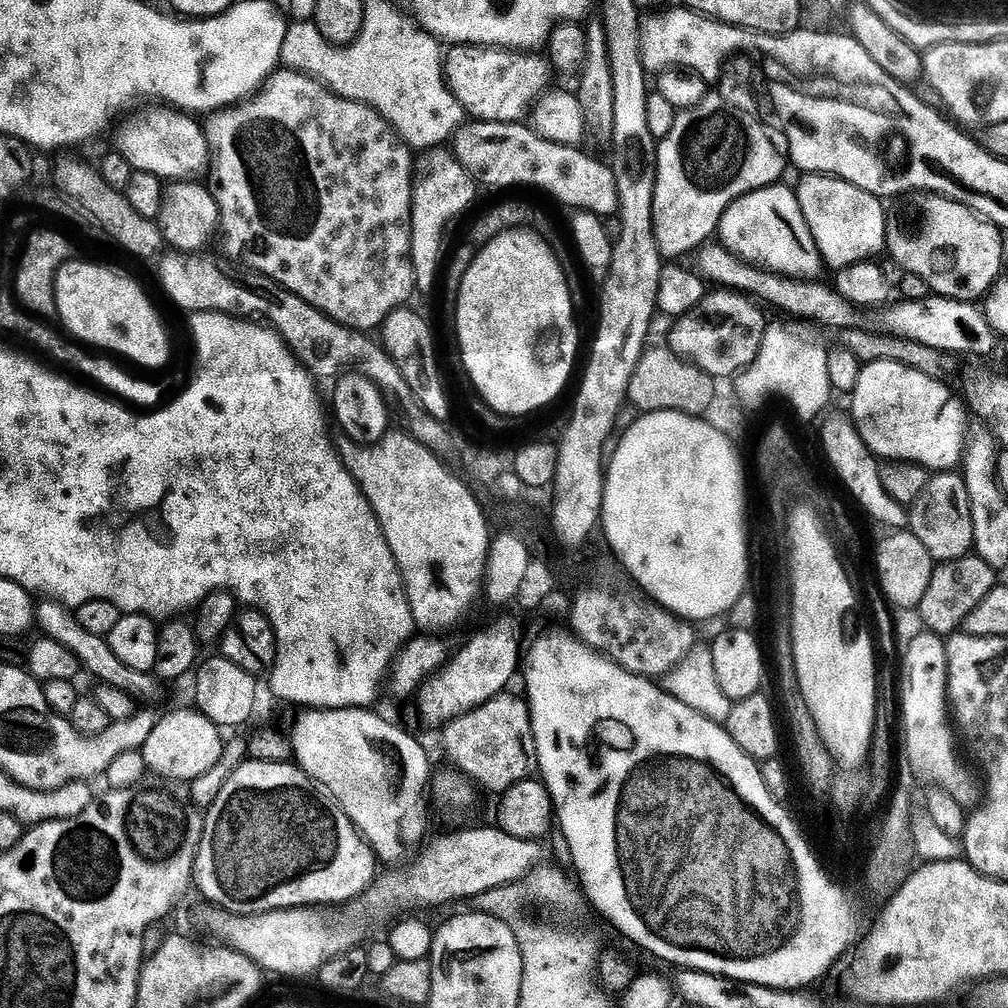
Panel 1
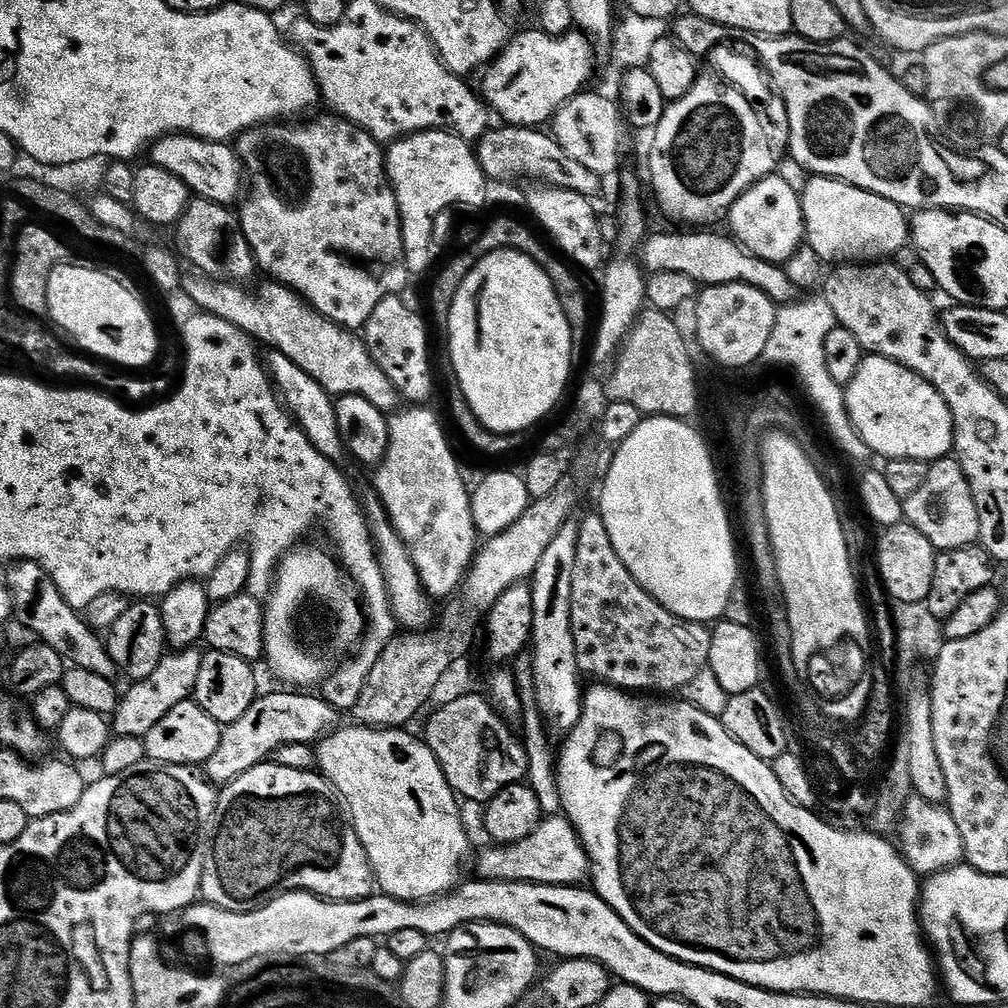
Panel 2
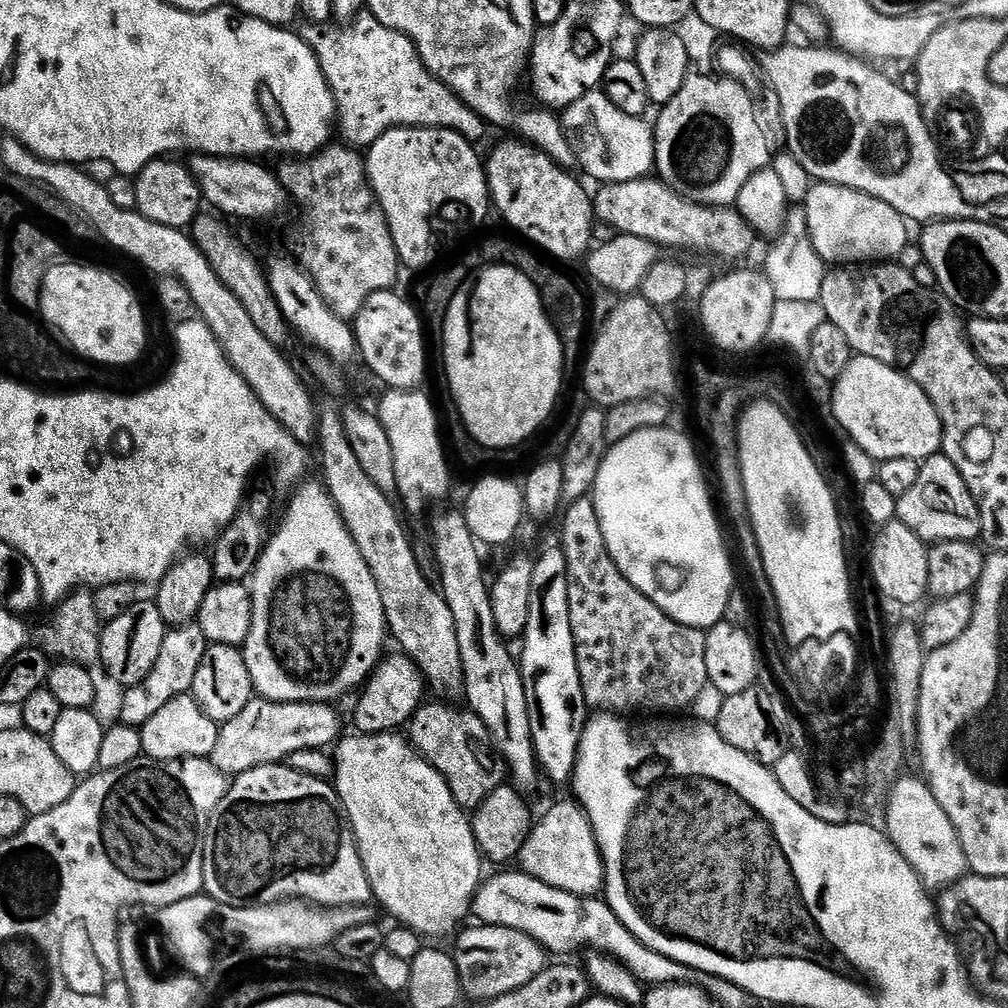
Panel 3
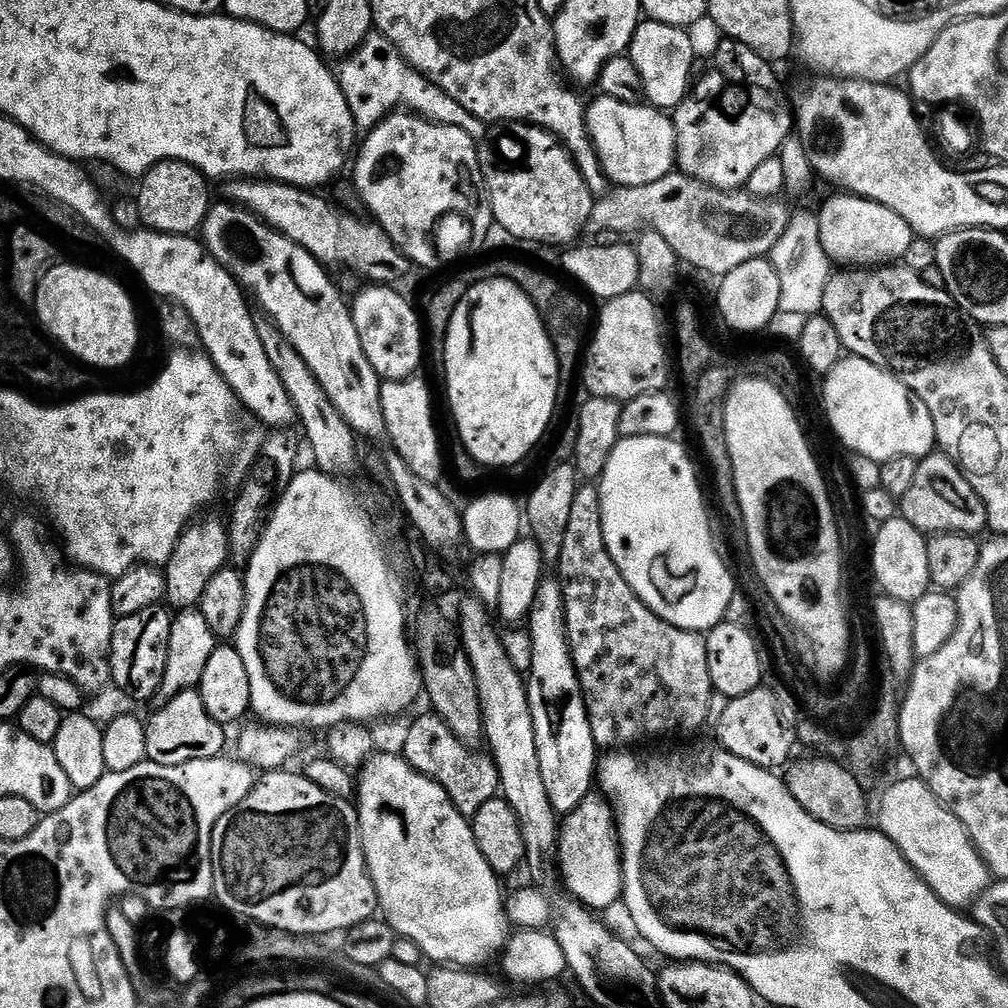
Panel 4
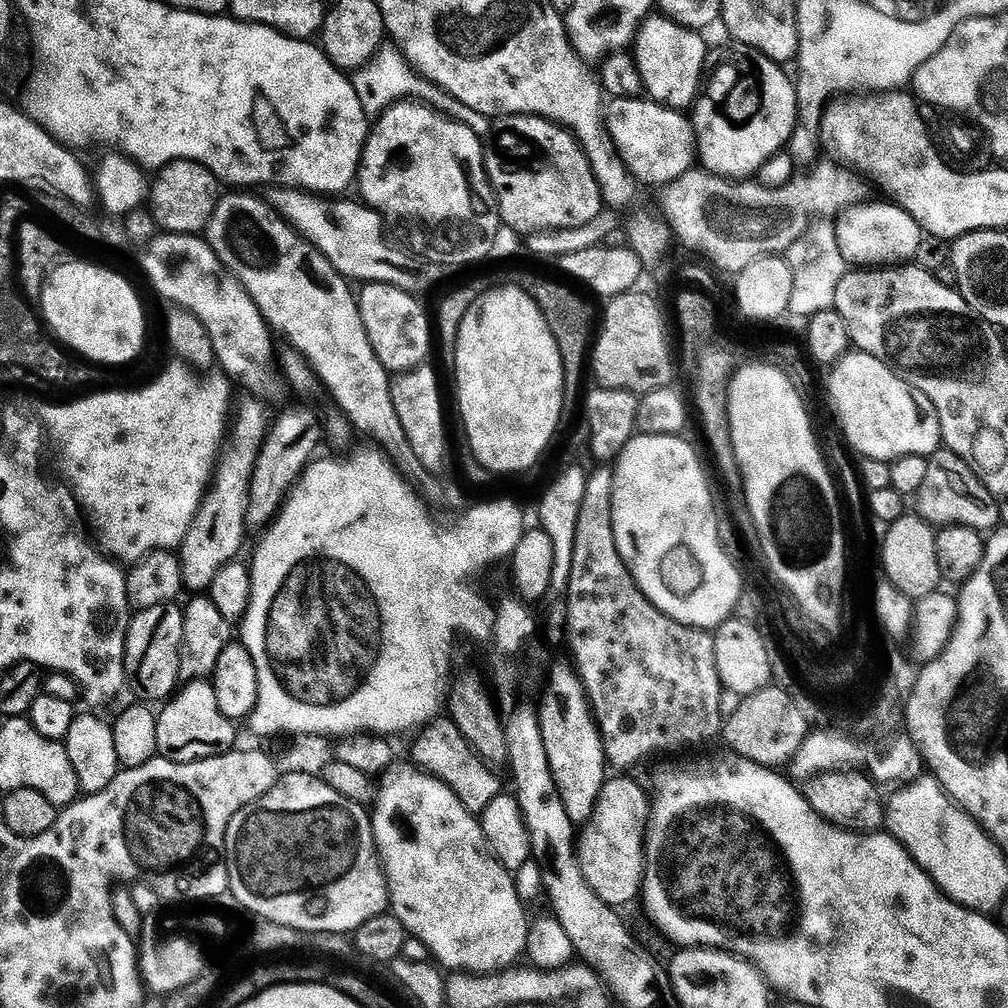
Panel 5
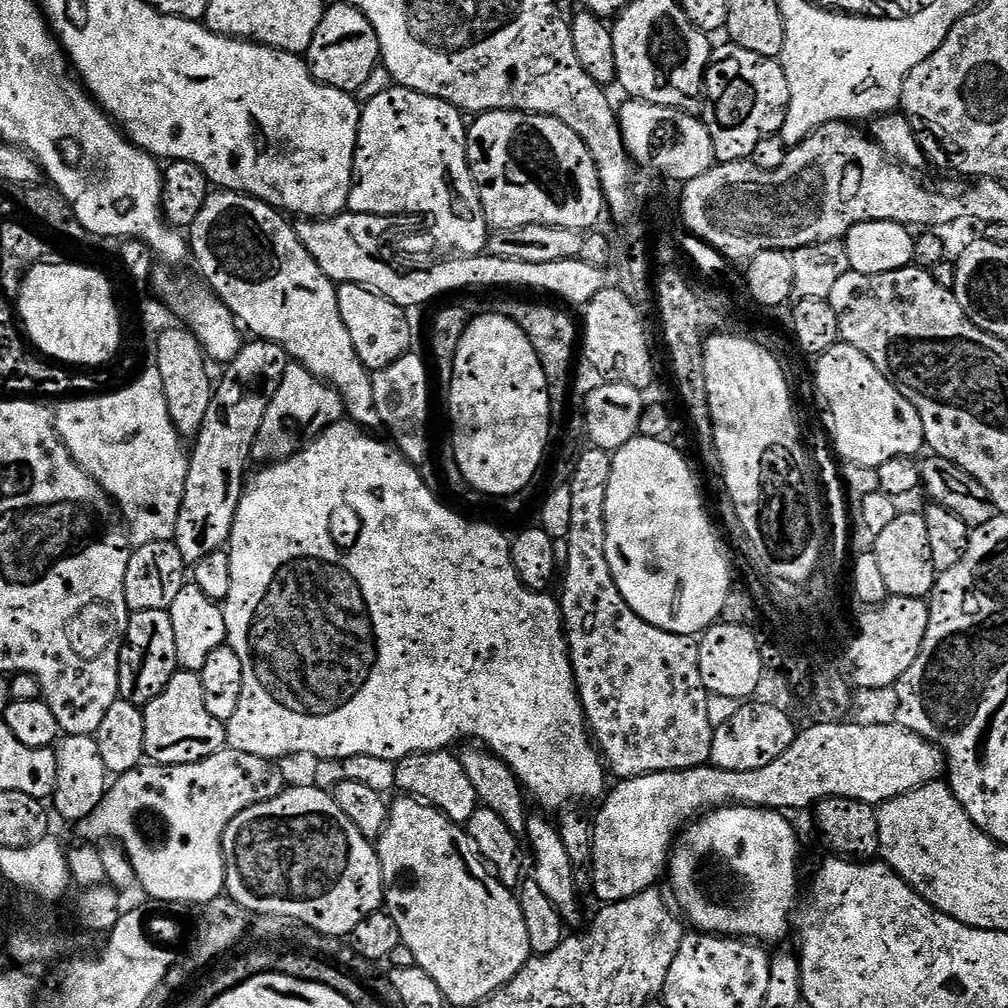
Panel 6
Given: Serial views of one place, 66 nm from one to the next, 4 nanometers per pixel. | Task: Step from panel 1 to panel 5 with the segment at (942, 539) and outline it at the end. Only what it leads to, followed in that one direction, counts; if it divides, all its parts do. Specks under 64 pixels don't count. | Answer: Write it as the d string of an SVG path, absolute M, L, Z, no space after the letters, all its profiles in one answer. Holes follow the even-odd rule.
M955 454L944 455L948 456L933 455L928 460L926 478L923 479L919 490L916 491L914 503L916 503L917 509L915 508L915 511L920 519L927 520L933 526L951 526L957 524L963 528L975 528L981 534L995 529L1001 523L1001 518L1000 507L997 506L994 497L986 490L986 486L982 481L977 478L975 471L961 457Z

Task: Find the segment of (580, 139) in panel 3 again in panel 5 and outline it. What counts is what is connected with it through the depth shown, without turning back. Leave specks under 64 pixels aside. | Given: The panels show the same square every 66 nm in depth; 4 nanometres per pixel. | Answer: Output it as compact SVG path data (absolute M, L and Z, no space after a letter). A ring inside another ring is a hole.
M612 98L607 101L606 104L606 123L608 125L608 134L612 139L614 146L616 147L616 153L620 156L622 162L632 172L634 177L641 185L644 184L657 184L657 186L663 186L674 182L678 178L682 178L682 174L693 171L694 161L697 159L696 154L696 132L692 126L692 121L683 111L675 108L665 108L662 104L657 104L655 100L647 98L641 98L641 100L616 100L620 98Z

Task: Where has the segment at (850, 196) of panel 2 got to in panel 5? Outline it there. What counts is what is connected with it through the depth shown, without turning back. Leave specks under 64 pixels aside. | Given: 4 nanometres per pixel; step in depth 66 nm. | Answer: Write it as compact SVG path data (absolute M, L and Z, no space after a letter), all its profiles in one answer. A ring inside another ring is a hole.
M865 202L854 208L847 208L841 212L835 221L838 250L842 252L842 258L846 258L849 266L859 266L864 270L882 268L885 266L900 266L911 261L918 250L918 242L922 235L920 223L910 213L895 202L888 204L872 204Z

